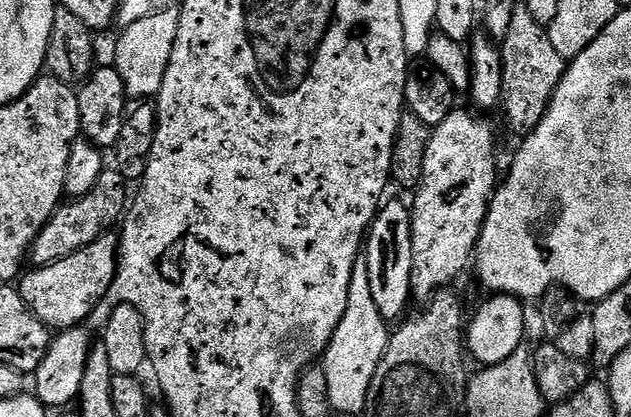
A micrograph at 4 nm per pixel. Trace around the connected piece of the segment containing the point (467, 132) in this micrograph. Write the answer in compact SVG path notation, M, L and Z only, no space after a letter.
M455 109L451 112L449 117L443 121L438 127L431 130L431 141L427 147L427 155L424 157L423 179L419 184L414 196L414 203L412 202L413 220L411 223L411 243L412 243L412 271L411 271L411 296L415 300L429 301L438 294L439 291L447 290L462 274L466 271L466 266L471 266L472 260L476 255L476 248L478 246L478 238L482 235L482 226L486 220L486 214L490 208L490 201L494 198L494 192L500 183L500 171L498 175L498 155L494 152L494 127L481 114L475 113L473 110L461 111Z

